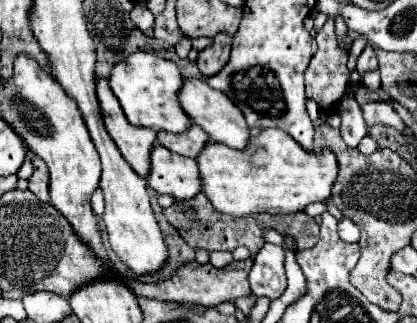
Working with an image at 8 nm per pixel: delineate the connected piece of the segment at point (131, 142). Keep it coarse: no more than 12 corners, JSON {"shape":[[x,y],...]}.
{"shape":[[96,79],[102,121],[122,157],[142,177],[154,129],[132,127],[106,79]]}

